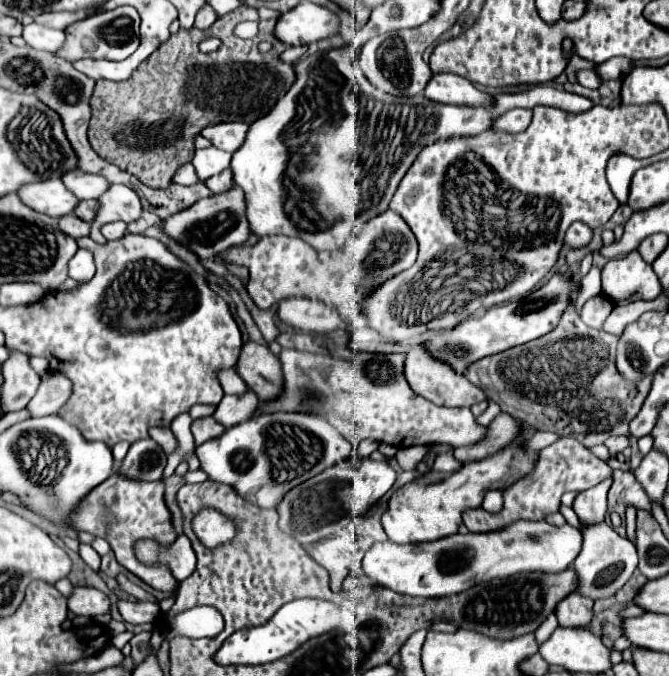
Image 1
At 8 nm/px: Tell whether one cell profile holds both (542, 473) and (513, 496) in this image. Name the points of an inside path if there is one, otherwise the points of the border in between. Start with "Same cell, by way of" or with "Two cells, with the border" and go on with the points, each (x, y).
Same cell, by way of (525, 484)

